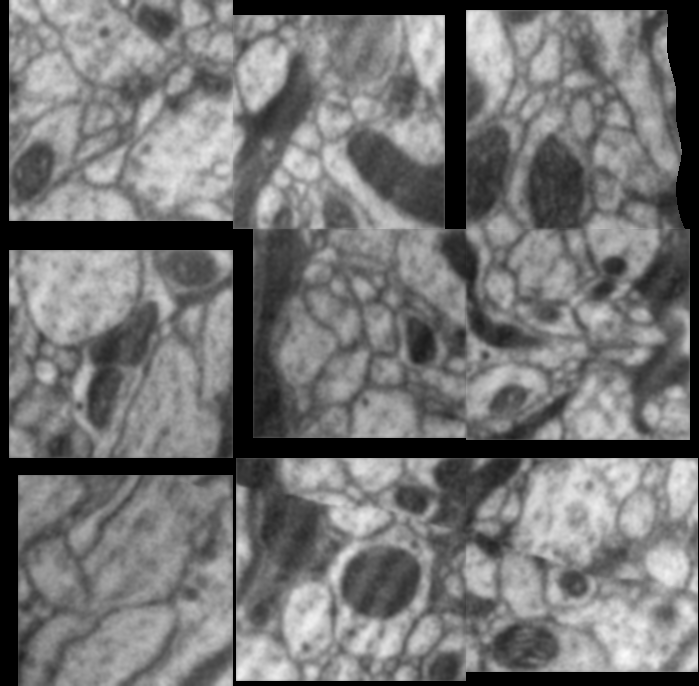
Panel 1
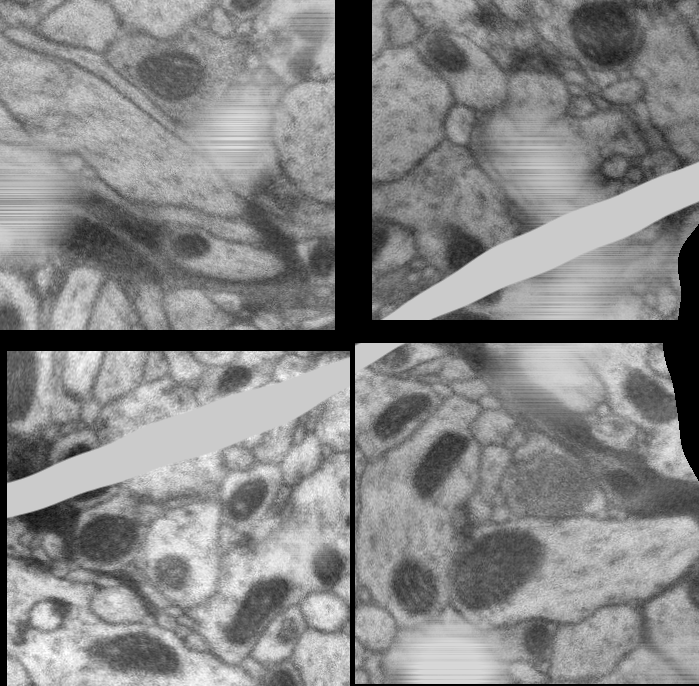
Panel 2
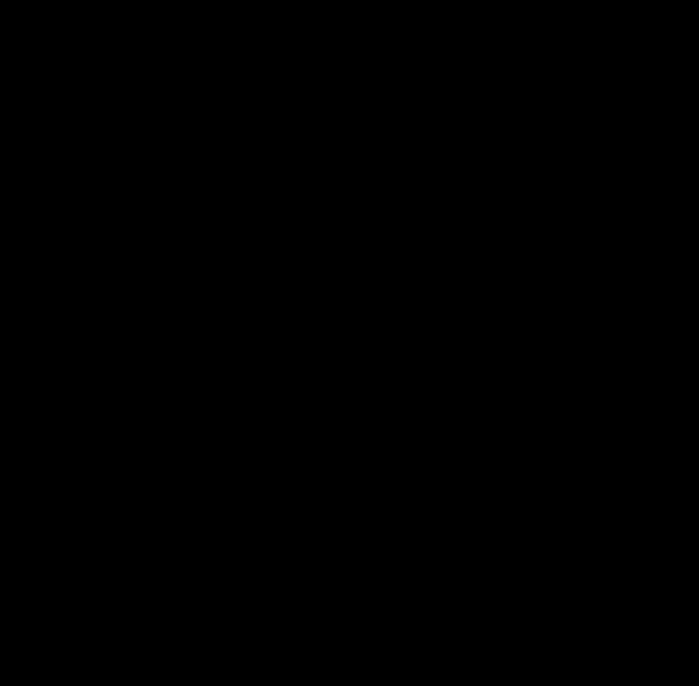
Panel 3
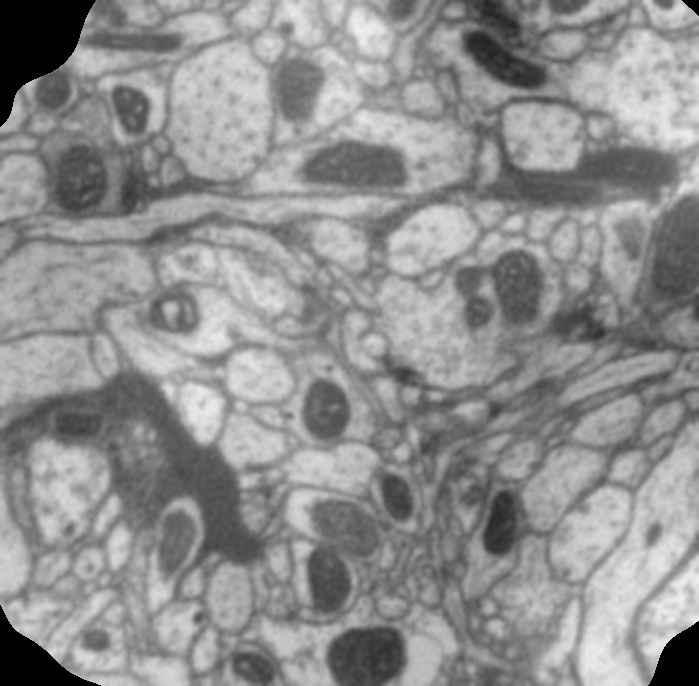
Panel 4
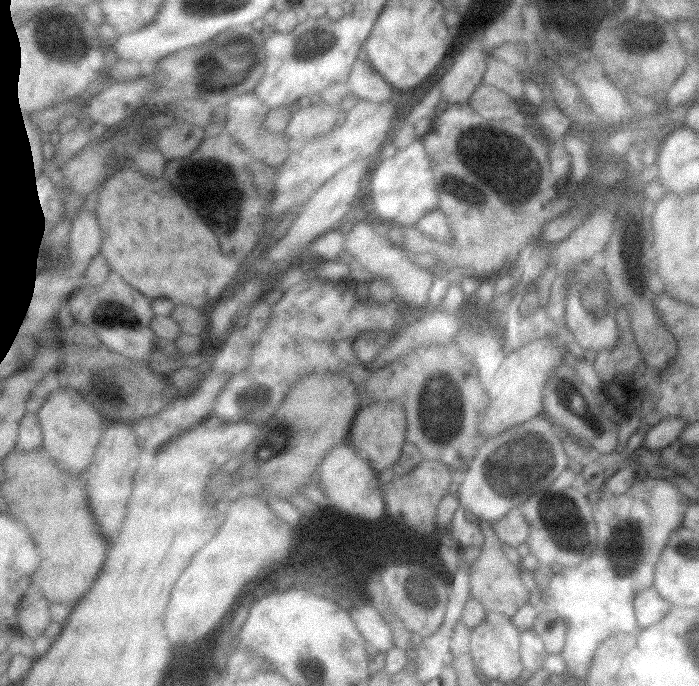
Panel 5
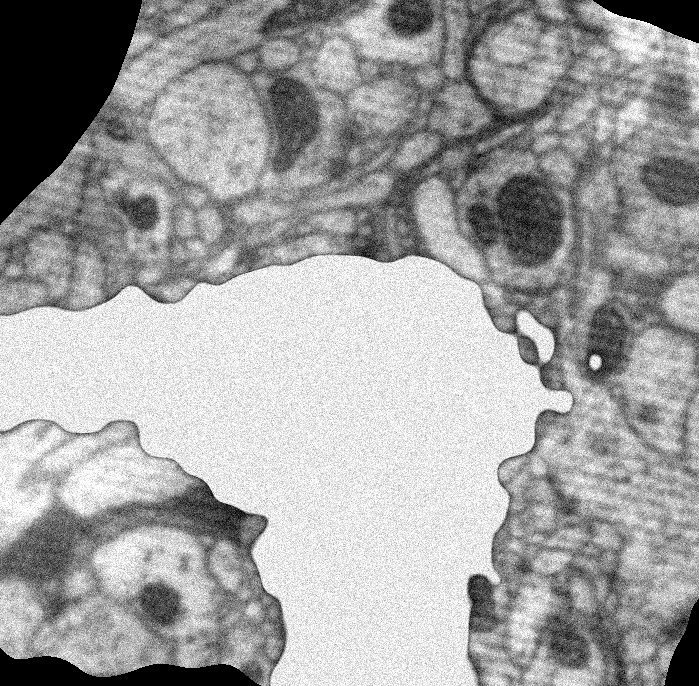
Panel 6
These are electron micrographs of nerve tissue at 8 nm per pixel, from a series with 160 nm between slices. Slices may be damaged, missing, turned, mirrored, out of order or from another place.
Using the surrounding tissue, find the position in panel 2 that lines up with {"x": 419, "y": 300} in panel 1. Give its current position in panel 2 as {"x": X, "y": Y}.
{"x": 293, "y": 479}

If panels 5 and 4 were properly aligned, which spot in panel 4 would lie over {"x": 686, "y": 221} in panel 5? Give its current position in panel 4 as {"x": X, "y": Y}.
{"x": 581, "y": 463}

